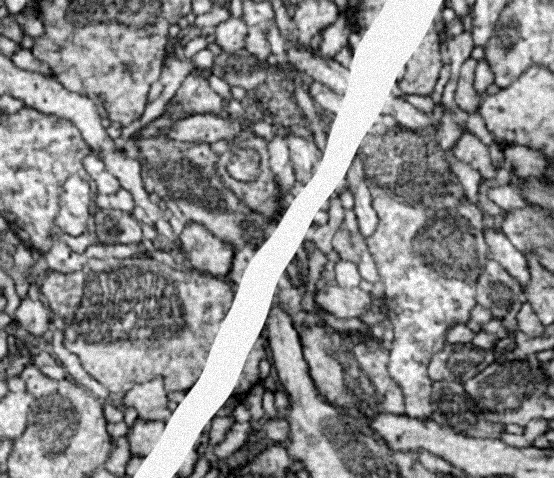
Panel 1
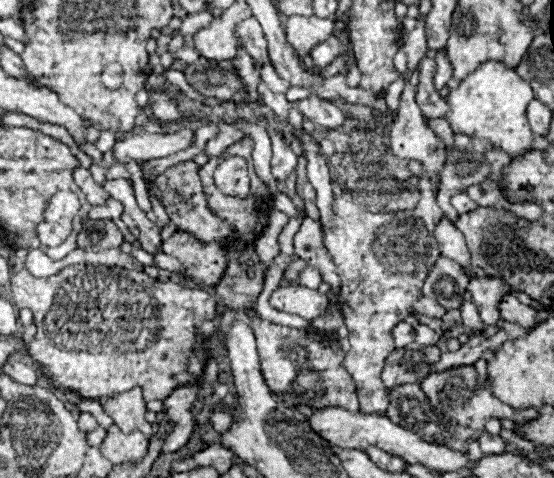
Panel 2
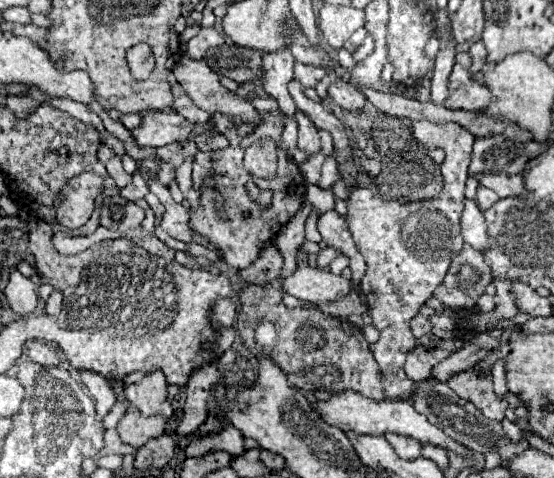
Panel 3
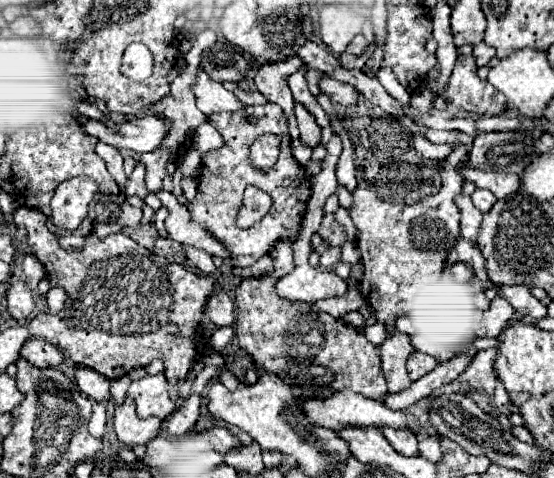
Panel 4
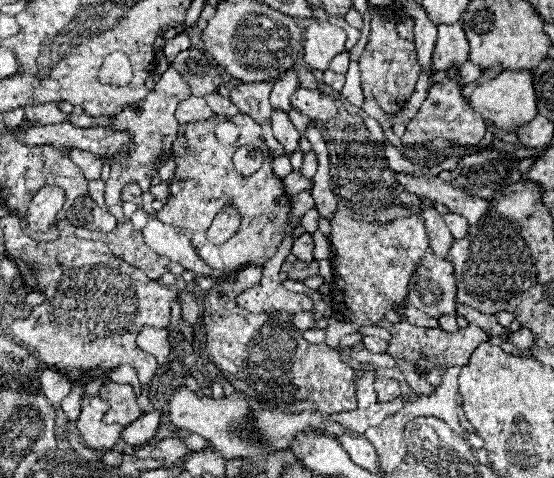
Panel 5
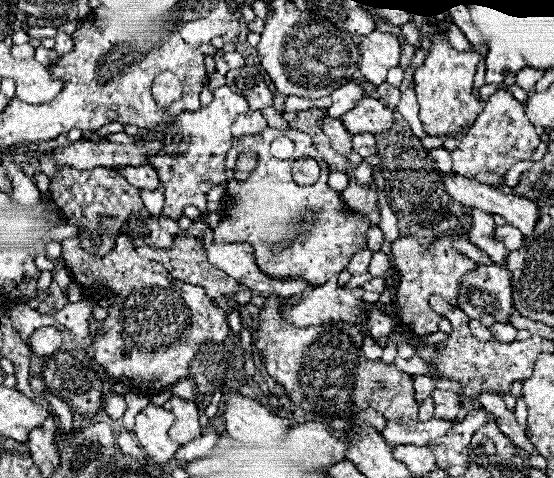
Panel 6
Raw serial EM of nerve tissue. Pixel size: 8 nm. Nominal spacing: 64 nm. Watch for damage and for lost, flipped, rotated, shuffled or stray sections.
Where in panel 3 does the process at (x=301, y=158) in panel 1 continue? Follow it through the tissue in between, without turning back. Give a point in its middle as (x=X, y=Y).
(x=308, y=135)

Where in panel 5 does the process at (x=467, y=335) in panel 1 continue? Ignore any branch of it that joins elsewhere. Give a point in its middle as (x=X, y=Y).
(x=376, y=345)

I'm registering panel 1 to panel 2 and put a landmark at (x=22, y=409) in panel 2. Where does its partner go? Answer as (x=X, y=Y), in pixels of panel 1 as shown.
(x=44, y=403)

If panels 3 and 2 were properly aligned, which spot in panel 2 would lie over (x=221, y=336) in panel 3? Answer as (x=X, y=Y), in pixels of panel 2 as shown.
(x=198, y=352)

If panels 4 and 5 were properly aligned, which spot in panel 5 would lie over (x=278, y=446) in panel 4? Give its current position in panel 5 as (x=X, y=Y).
(x=242, y=459)

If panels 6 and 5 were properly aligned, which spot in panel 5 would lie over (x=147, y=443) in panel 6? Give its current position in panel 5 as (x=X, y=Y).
(x=85, y=425)

